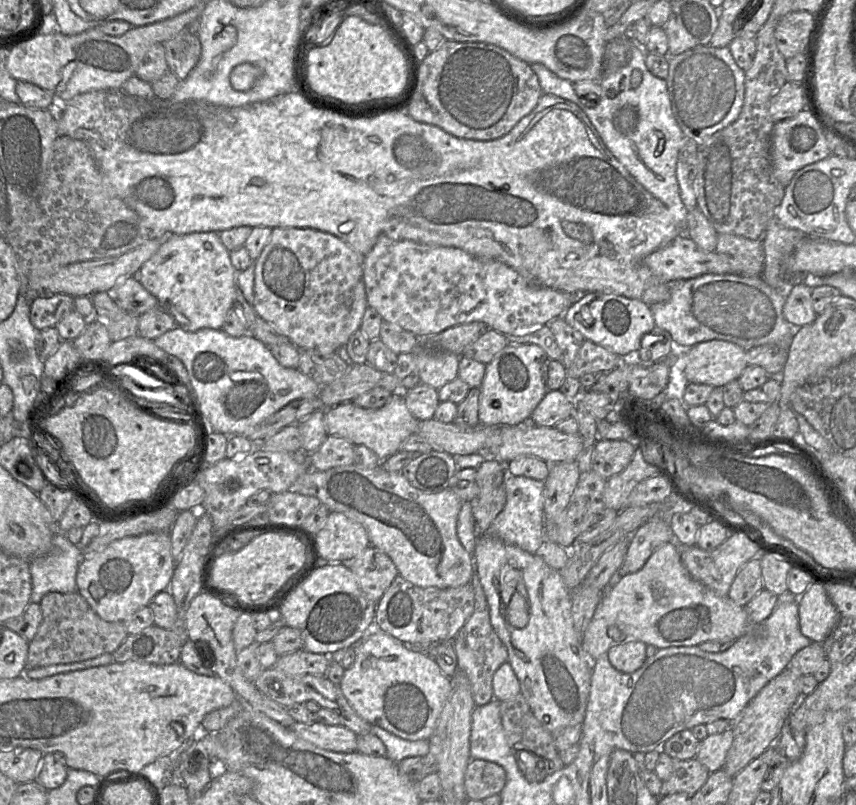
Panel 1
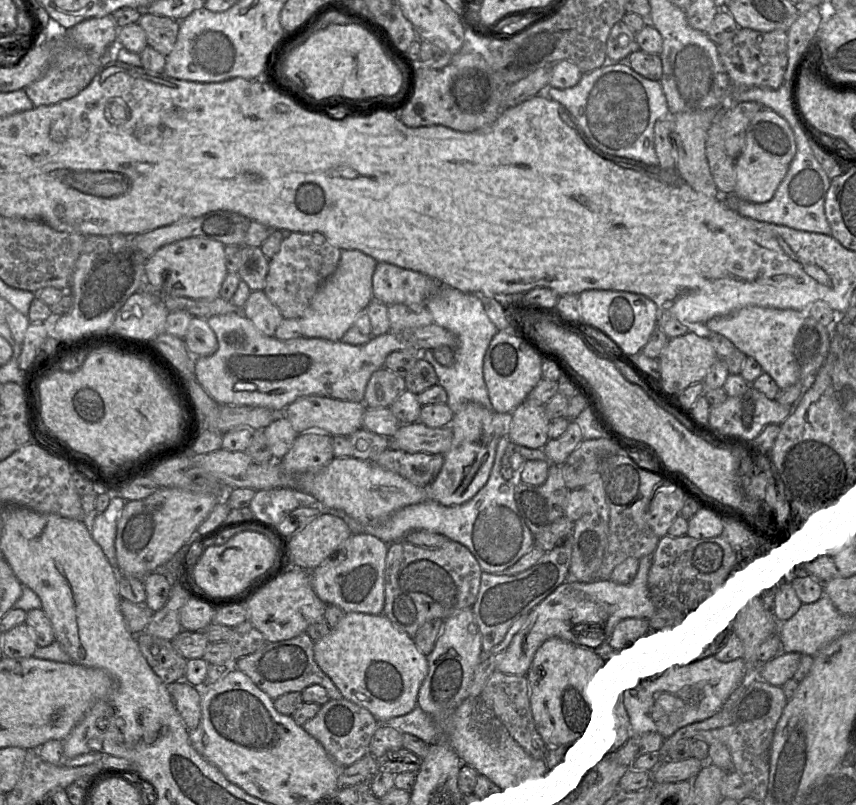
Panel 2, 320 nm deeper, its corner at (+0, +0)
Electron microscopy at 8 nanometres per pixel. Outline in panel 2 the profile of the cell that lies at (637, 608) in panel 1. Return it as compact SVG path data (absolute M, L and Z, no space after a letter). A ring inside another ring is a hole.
M653 554L639 559L635 578L625 585L615 583L611 579L589 583L567 579L528 614L523 628L513 637L505 653L499 657L497 671L526 677L537 649L546 640L554 637L587 650L598 658L609 657L613 648L613 634L621 621L648 621L653 617L654 605L648 588L648 574L652 563Z

